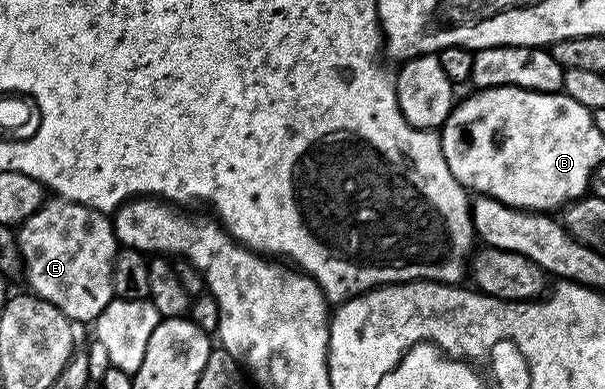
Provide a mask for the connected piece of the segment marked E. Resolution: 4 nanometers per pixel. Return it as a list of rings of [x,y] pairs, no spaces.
[[[50,196],[17,227],[16,241],[29,293],[60,308],[71,323],[93,323],[115,298],[112,264],[120,243],[107,215],[84,204]]]

